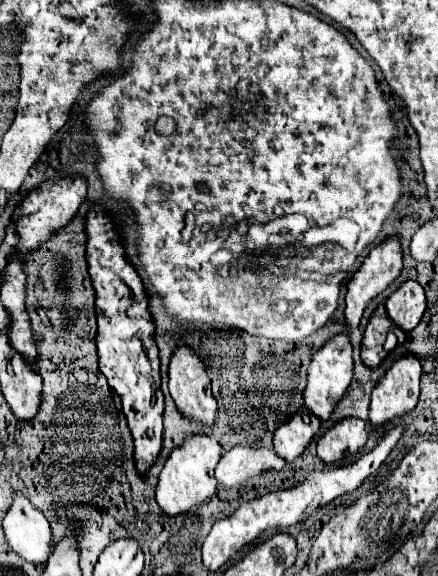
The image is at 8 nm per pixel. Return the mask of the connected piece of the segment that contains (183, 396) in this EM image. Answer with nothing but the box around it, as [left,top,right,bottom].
[168,346,218,426]

